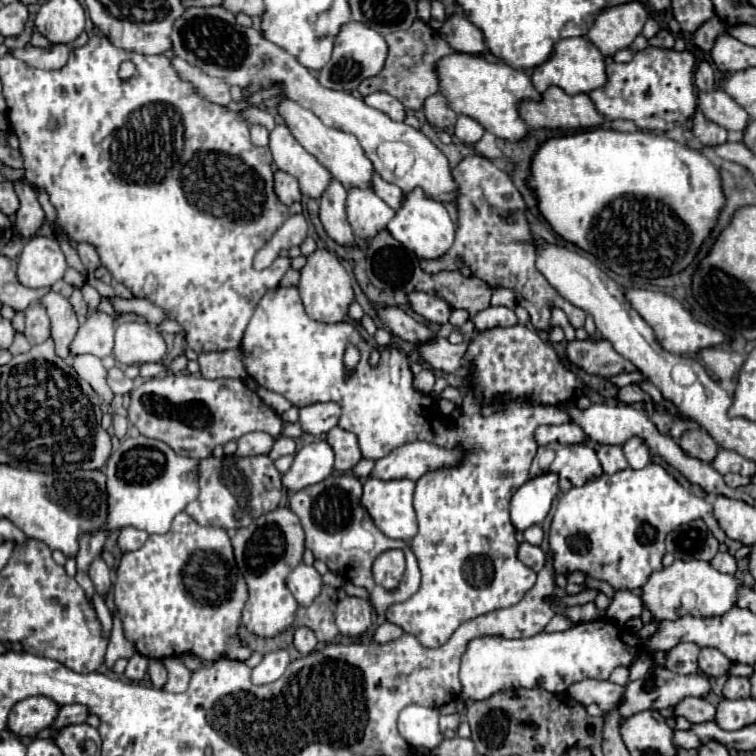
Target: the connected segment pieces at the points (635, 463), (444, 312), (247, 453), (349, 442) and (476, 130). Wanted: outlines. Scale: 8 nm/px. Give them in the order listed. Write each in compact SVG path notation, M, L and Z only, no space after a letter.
M641 437L627 439L623 443L623 453L625 453L625 457L627 457L627 461L629 461L629 465L633 469L641 469L641 467L645 467L651 461L649 447L647 447L647 443Z
M415 291L415 293L409 293L407 299L409 299L411 309L413 309L417 315L425 317L427 321L431 321L431 323L435 323L435 325L447 323L449 315L451 315L451 307L449 307L443 299L439 299L439 297L433 297L433 295Z
M249 433L237 439L237 457L251 457L251 455L267 455L273 447L273 437L265 433Z
M333 427L327 435L327 443L335 451L335 469L341 473L351 471L363 459L357 435L353 435L351 431L345 431L341 427Z
M459 115L457 123L455 123L455 135L465 143L465 145L475 145L481 135L485 133L485 129L471 117L467 115Z

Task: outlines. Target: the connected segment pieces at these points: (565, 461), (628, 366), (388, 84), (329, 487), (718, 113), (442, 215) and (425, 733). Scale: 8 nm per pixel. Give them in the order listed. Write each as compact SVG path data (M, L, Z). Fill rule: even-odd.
M553 443L549 447L555 451L555 459L549 471L569 479L573 485L583 485L591 481L591 477L603 473L595 449L587 443L577 443L577 445Z
M587 339L587 341L573 341L567 343L567 359L585 369L587 373L603 375L603 377L613 377L619 373L635 371L635 365L621 357L609 341L605 339Z
M417 19L405 31L395 31L395 33L385 35L385 41L387 41L387 47L389 47L387 61L377 75L365 79L359 85L359 93L365 97L365 95L375 93L375 91L385 91L391 97L399 99L407 111L417 111L417 109L423 107L423 101L429 95L439 91L435 61L441 59L443 55L453 53L453 49L449 47L449 43L445 43L445 39L441 39L441 35L437 35L435 29L431 29L421 19Z
M333 475L317 485L311 485L311 487L305 487L305 489L293 493L289 497L289 507L301 519L301 525L305 531L305 547L311 549L315 559L325 561L331 571L339 573L341 577L347 577L351 583L365 587L371 593L371 603L375 605L375 611L381 615L387 611L387 607L409 599L419 589L421 575L419 575L417 559L415 559L413 551L409 549L409 545L405 541L385 537L375 527L367 509L361 505L361 493L363 493L363 487L361 487L357 477ZM390 549L401 549L405 553L405 559L407 559L403 579L401 579L399 587L393 591L387 591L381 585L377 585L373 579L373 573L371 573L373 561L383 551Z
M713 89L699 93L699 111L713 123L725 127L727 131L743 131L749 115L743 107L739 107L725 91Z
M413 191L407 195L403 207L389 221L387 229L401 245L405 245L409 251L413 251L419 259L443 257L455 239L455 223L451 221L445 205L435 199L429 199L423 191Z
M423 705L405 707L399 715L399 733L411 747L435 749L443 741L439 731L439 709Z

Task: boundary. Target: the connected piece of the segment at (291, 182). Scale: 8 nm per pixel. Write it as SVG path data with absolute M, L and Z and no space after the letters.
M283 171L275 173L275 193L287 207L295 201L301 201L301 191L299 191L297 179Z

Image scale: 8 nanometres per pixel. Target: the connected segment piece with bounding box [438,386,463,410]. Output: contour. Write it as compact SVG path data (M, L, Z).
M448 386L441 392L441 395L439 395L438 399L441 398L454 402L457 405L457 409L461 410L463 396L458 389Z

